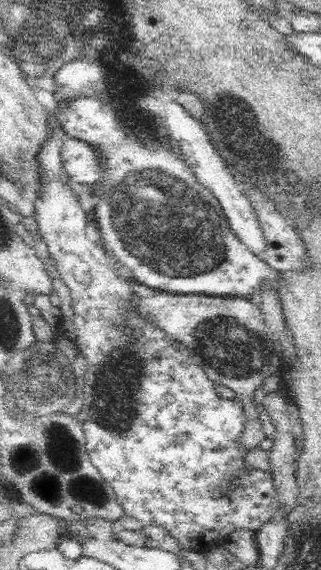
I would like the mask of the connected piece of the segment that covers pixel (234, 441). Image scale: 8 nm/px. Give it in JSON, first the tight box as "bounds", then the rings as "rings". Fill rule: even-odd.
{"bounds":[34,30,283,553],"rings":[[[88,30],[83,31],[82,41],[90,45],[92,56],[74,58],[54,74],[56,107],[49,113],[52,134],[36,158],[40,163],[40,186],[34,201],[34,219],[38,224],[36,240],[47,244],[49,256],[56,262],[57,276],[70,290],[80,360],[88,364],[88,372],[82,376],[86,378],[84,408],[82,400],[74,398],[70,404],[76,402],[76,408],[64,413],[76,416],[78,422],[82,423],[90,461],[100,471],[102,478],[112,485],[124,514],[137,518],[143,526],[153,524],[164,527],[178,539],[182,549],[205,553],[212,547],[222,545],[236,529],[256,532],[264,523],[281,519],[283,506],[276,498],[270,470],[244,466],[248,451],[239,441],[246,420],[243,404],[238,398],[220,397],[215,390],[216,384],[207,378],[186,346],[138,315],[132,284],[119,275],[118,266],[110,264],[106,248],[96,245],[86,236],[86,209],[80,206],[79,196],[70,187],[68,179],[64,179],[61,159],[64,139],[55,110],[58,107],[66,108],[74,99],[100,93],[104,76],[102,56],[106,50],[112,50],[114,35]]]}

